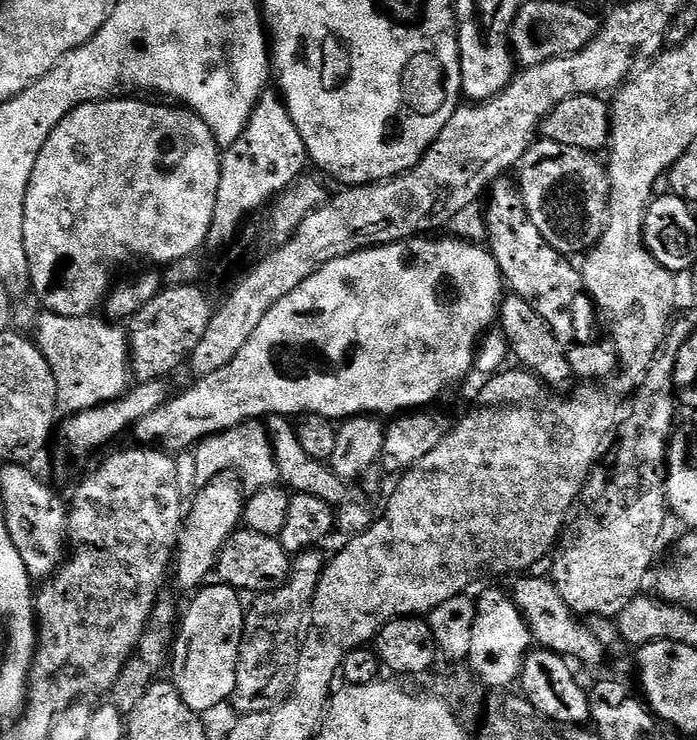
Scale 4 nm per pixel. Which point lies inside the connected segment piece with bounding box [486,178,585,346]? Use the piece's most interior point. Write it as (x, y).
(539, 273)

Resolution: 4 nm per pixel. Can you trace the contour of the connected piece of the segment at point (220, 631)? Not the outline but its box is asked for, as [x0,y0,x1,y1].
[178,584,246,714]

